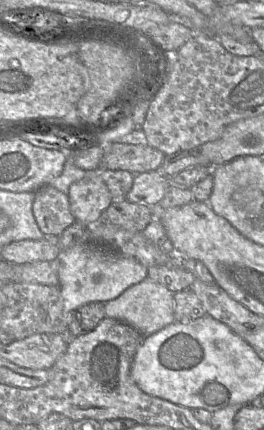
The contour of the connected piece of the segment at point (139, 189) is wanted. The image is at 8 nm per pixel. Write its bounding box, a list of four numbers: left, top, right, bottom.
[126,171,170,206]

